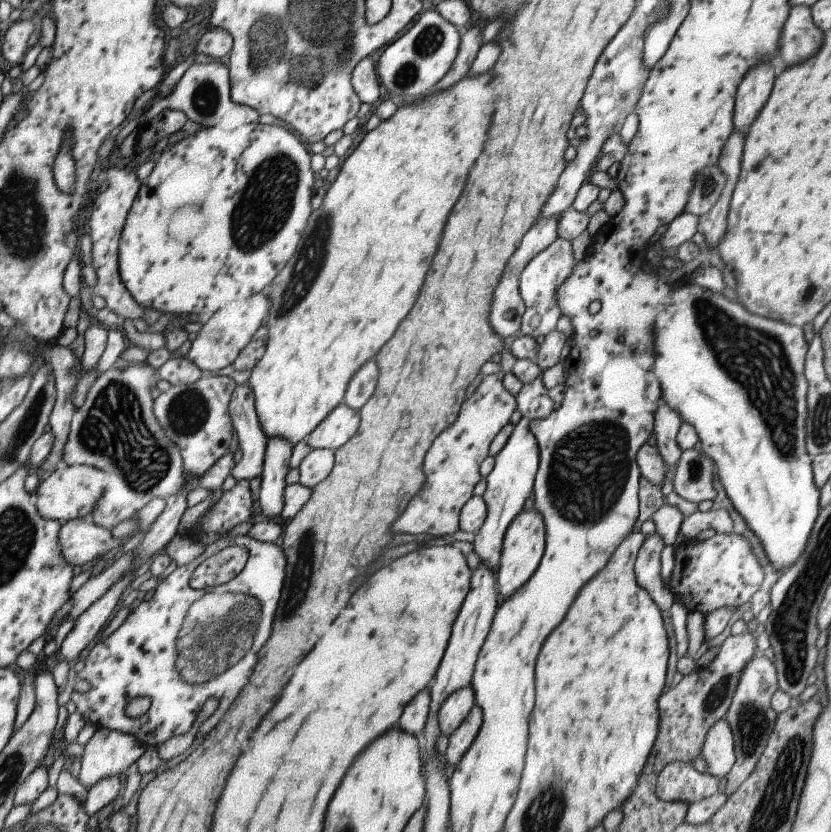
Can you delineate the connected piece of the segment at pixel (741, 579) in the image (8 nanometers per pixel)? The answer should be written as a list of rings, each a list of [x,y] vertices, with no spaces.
[[[716,533],[701,542],[683,540],[669,554],[669,561],[669,589],[674,596],[679,597],[678,602],[687,613],[707,615],[717,608],[739,608],[750,600],[764,577],[750,544],[736,533]]]

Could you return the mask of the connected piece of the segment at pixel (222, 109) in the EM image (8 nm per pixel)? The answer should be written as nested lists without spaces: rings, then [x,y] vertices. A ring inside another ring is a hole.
[[[217,62],[206,64],[193,63],[183,76],[174,84],[173,92],[164,98],[155,98],[149,109],[138,117],[137,127],[145,124],[147,120],[155,118],[159,112],[165,109],[181,111],[188,120],[195,122],[201,128],[222,127],[228,130],[240,127],[241,125],[257,122],[258,112],[246,105],[234,103],[231,98],[228,68]]]

